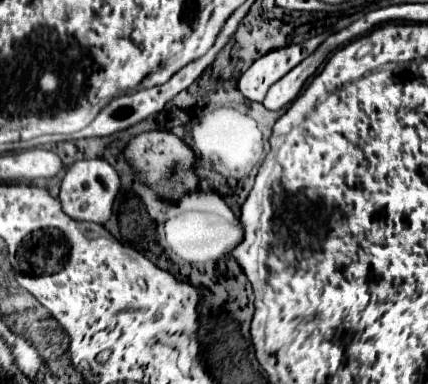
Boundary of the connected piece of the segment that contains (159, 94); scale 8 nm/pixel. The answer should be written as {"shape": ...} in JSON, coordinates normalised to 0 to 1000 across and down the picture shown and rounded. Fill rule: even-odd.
{"shape":[[[526,60],[526,70],[521,70],[516,91],[507,96],[502,117],[498,117],[470,154],[460,154],[460,164],[442,164],[442,174],[428,174],[404,206],[395,206],[395,216],[381,216],[376,227],[357,227],[357,232],[329,232],[329,237],[320,237],[320,242],[311,242],[311,247],[287,247],[287,253],[264,258],[245,284],[236,284],[236,294],[222,305],[222,315],[217,315],[213,326],[203,326],[199,336],[189,336],[189,341],[180,341],[180,346],[171,346],[171,352],[157,352],[152,362],[194,362],[194,357],[245,357],[245,352],[264,352],[264,346],[273,346],[273,341],[287,341],[287,336],[297,336],[297,331],[306,331],[306,326],[315,326],[315,320],[343,310],[343,305],[357,299],[357,294],[381,289],[381,279],[386,279],[418,237],[437,232],[437,227],[502,159],[507,138],[530,117],[530,107],[540,102],[540,91],[549,86],[554,65],[558,65],[558,60]]]}

